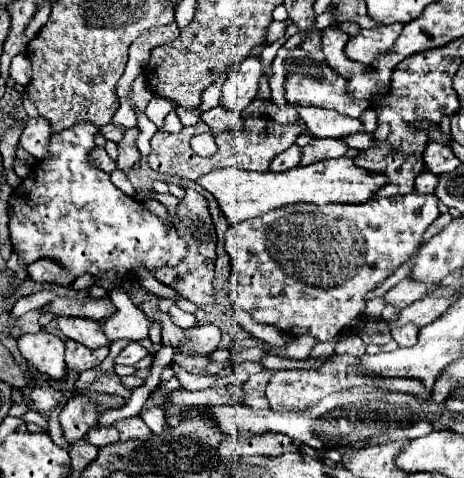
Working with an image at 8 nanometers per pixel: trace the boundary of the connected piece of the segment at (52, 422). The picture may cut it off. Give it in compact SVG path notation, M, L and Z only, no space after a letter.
M61 403L59 406L55 408L55 410L51 413L48 423L49 423L49 435L53 442L60 447L63 447L66 451L69 450L69 444L65 441L63 437L63 432L59 423L59 414L64 408L65 403Z

